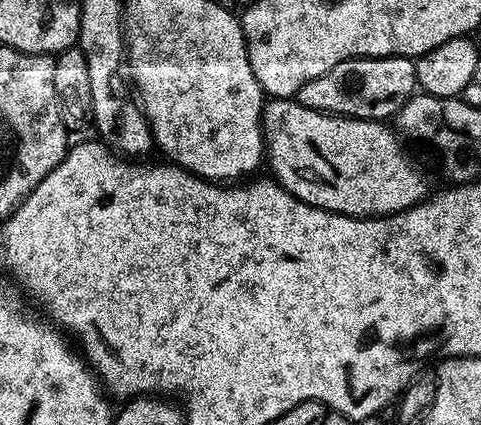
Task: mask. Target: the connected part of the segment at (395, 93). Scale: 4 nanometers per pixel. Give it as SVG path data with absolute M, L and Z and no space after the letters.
M363 56L353 60L345 60L328 74L320 74L320 78L312 78L312 82L304 82L300 86L296 99L304 106L317 112L329 112L335 116L351 116L357 120L376 120L386 122L397 117L398 111L415 95L418 76L414 73L415 61L408 56Z

